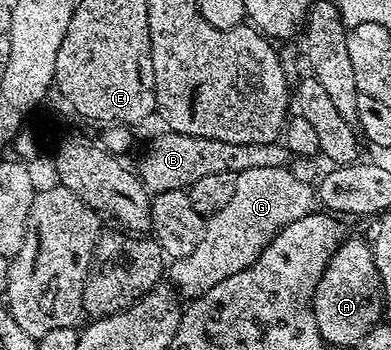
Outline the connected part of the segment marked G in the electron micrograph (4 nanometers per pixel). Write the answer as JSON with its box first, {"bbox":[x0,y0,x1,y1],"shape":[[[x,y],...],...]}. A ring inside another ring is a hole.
{"bbox":[169,167,317,297],"shape":[[[255,167],[237,173],[237,193],[225,209],[207,219],[197,249],[169,265],[169,279],[185,297],[201,296],[230,275],[248,268],[281,229],[317,209],[315,187],[291,172],[282,167]]]}

